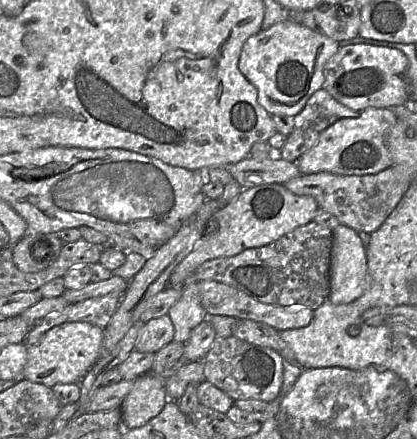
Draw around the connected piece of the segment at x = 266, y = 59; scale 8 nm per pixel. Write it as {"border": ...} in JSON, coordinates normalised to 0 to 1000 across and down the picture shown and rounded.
{"border":[[[681,41],[588,93],[571,155],[614,198],[619,232],[645,260],[705,267],[746,216],[777,198],[779,148],[813,112],[811,93]]]}

